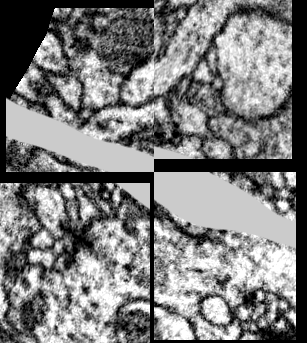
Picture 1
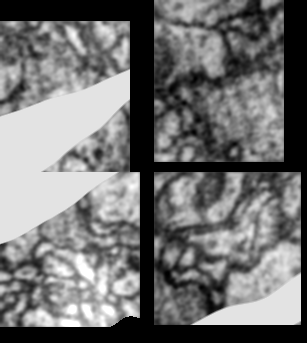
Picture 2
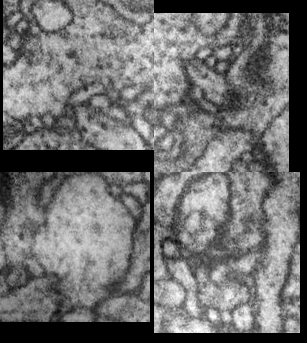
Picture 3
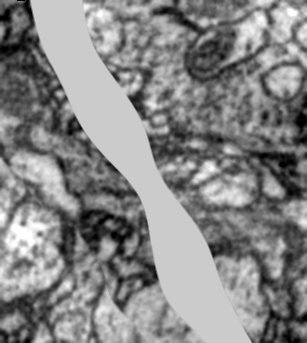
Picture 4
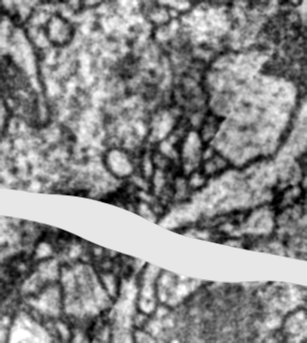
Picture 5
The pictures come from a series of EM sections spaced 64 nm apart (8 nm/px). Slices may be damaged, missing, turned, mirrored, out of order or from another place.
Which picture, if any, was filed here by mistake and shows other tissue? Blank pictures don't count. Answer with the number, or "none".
none

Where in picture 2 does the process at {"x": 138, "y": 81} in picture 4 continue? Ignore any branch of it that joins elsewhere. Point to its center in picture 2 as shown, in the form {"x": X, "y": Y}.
{"x": 168, "y": 129}

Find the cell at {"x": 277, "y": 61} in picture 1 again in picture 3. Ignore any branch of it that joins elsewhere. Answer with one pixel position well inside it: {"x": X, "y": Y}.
{"x": 86, "y": 243}

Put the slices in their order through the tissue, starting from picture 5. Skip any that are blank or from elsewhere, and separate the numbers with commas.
5, 1, 3, 4, 2

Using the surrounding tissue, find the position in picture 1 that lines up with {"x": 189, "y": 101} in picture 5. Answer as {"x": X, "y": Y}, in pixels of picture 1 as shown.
{"x": 221, "y": 132}

